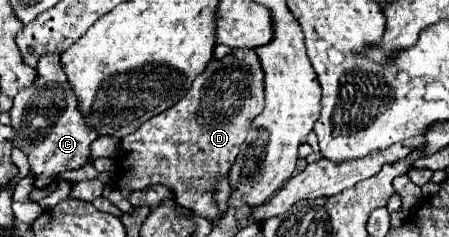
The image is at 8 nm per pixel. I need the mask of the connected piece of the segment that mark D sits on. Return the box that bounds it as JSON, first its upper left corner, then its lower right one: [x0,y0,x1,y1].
[116,49,264,221]

